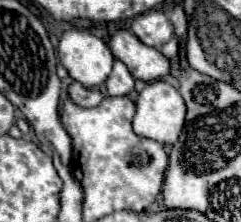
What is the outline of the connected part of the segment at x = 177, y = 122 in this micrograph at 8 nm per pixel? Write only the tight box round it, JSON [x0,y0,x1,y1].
[133,83,185,143]

